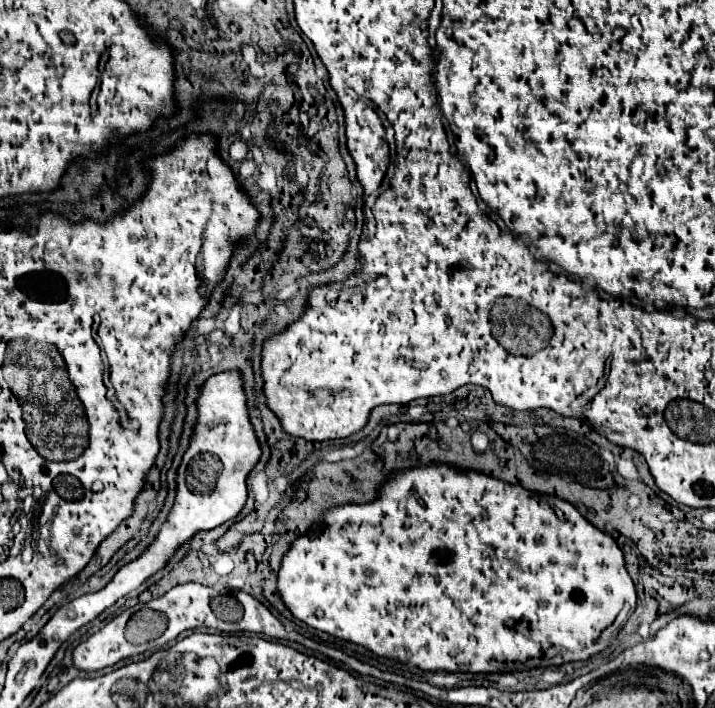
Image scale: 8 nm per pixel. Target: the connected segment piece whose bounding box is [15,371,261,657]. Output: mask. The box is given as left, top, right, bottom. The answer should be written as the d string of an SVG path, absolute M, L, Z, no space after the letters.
M227 371L209 377L199 387L197 397L197 421L189 439L189 449L185 451L181 465L177 469L177 495L173 507L167 515L167 523L161 527L155 541L133 561L123 565L115 577L99 591L87 593L71 603L59 607L55 615L45 623L45 627L29 643L23 643L15 655L55 655L59 645L79 627L95 619L101 611L111 607L117 599L135 591L149 575L165 565L171 553L185 541L189 541L197 531L209 531L225 521L231 521L241 511L247 499L245 477L257 463L261 449L257 437L249 425L249 415L245 407L245 393L239 373Z

